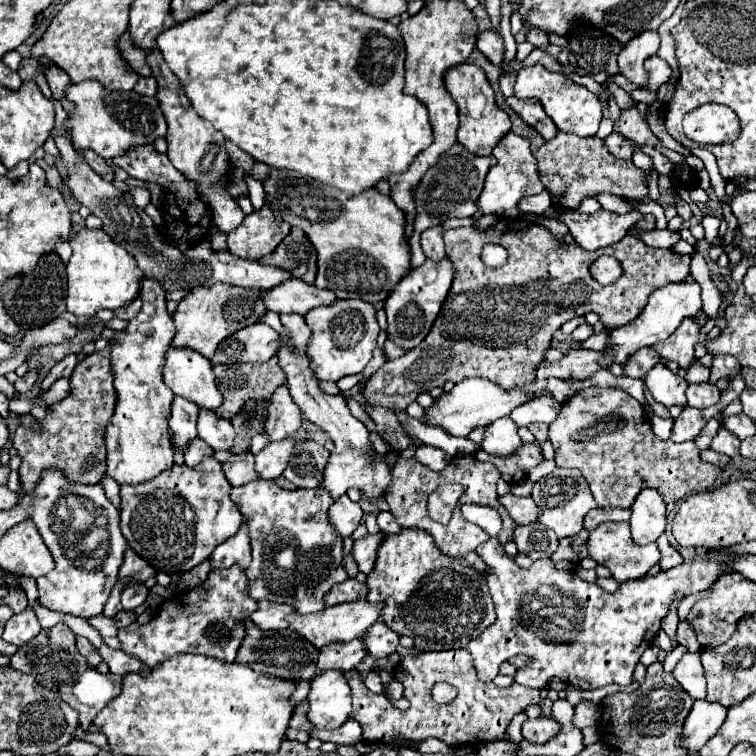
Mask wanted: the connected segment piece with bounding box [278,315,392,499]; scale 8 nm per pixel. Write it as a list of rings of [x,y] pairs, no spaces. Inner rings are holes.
[[[280,315],[282,319],[282,325],[286,329],[290,329],[292,333],[292,339],[296,343],[296,349],[294,353],[284,345],[282,341],[282,347],[278,351],[278,359],[280,359],[280,367],[284,369],[286,373],[286,379],[288,379],[288,385],[290,385],[290,391],[292,391],[292,397],[294,401],[298,403],[298,407],[302,409],[302,415],[316,423],[320,429],[324,429],[332,441],[334,441],[334,451],[330,453],[330,459],[324,467],[324,477],[322,477],[322,483],[320,487],[324,487],[334,499],[338,499],[340,495],[344,495],[350,487],[358,487],[366,497],[380,497],[384,495],[384,491],[388,489],[390,485],[390,467],[386,465],[386,461],[376,461],[372,457],[372,443],[370,443],[370,431],[356,419],[350,415],[350,409],[346,407],[344,403],[344,397],[336,397],[336,395],[326,395],[316,379],[312,379],[312,371],[308,371],[308,361],[304,359],[304,343],[308,343],[308,335],[312,331],[308,331],[308,325],[304,321],[302,315]]]

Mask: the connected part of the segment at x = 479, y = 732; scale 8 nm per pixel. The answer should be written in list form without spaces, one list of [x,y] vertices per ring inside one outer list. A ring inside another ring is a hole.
[[[466,649],[430,651],[420,655],[404,655],[394,669],[394,677],[404,685],[404,697],[410,701],[410,709],[396,709],[384,695],[372,693],[358,671],[344,673],[352,687],[352,719],[360,723],[366,741],[392,743],[396,737],[408,741],[424,741],[426,737],[442,739],[448,745],[480,745],[486,741],[504,739],[504,731],[510,719],[522,713],[528,705],[540,703],[540,689],[530,689],[518,683],[510,687],[496,687],[476,679],[472,655]],[[434,683],[450,683],[458,689],[458,697],[452,705],[436,705],[430,697]]]

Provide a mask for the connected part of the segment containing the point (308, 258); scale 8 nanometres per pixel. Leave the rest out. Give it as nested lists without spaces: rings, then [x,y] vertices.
[[[292,227],[288,237],[276,247],[276,251],[264,259],[262,263],[274,265],[274,267],[288,267],[294,277],[314,283],[316,277],[316,249],[306,237],[306,233],[298,227]]]

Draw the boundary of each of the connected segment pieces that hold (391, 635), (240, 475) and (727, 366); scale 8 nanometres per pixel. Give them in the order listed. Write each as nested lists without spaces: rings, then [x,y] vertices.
[[[382,621],[368,627],[362,635],[364,651],[374,659],[384,659],[398,647],[398,635]]]
[[[246,451],[246,453],[232,455],[228,461],[222,463],[222,471],[224,471],[226,479],[230,481],[230,485],[244,485],[248,481],[254,481],[256,471],[254,471],[252,453]]]
[[[732,355],[713,356],[709,382],[716,384],[721,377],[732,378],[740,373],[741,365]]]

